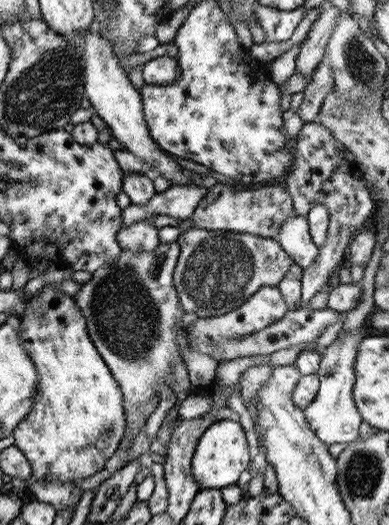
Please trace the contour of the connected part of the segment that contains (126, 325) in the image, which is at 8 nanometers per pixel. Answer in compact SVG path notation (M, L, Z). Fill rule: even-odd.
M159 241L159 245L151 253L121 249L111 265L91 272L90 280L81 285L73 295L81 316L85 317L85 330L89 340L93 342L95 350L103 358L123 394L126 428L114 455L104 463L104 469L111 472L110 477L125 465L125 458L133 446L133 439L141 422L141 406L153 396L159 396L154 387L161 381L167 385L165 380L171 373L171 363L183 355L176 342L177 327L181 328L188 349L193 349L187 339L187 324L197 317L181 309L172 282L178 255L179 244L176 241ZM125 446L127 449L123 449Z

